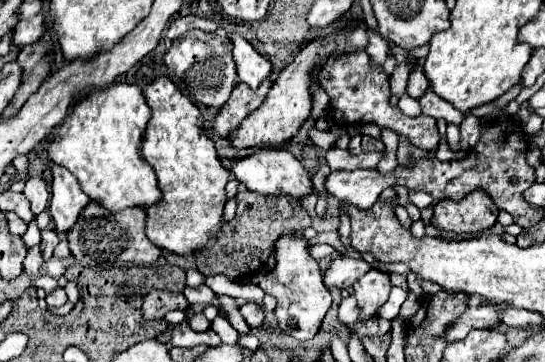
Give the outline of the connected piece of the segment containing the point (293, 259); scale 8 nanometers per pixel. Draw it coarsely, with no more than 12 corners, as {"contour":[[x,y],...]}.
{"contour":[[308,241],[276,243],[258,285],[278,299],[280,329],[308,341],[332,303]]}

